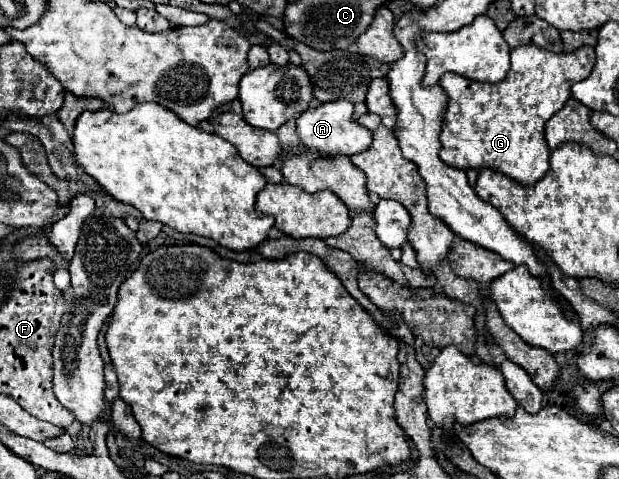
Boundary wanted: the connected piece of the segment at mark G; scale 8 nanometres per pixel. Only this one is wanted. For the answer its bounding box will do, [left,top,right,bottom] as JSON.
[440,44,596,184]

